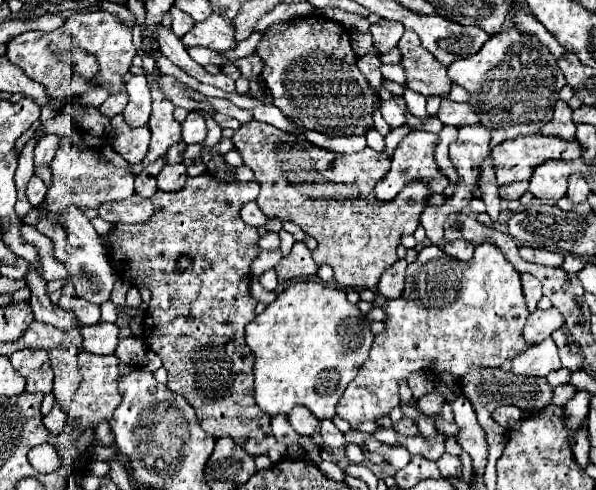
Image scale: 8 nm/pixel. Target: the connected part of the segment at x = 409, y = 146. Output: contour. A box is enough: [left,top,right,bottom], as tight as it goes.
[375,132,447,200]

